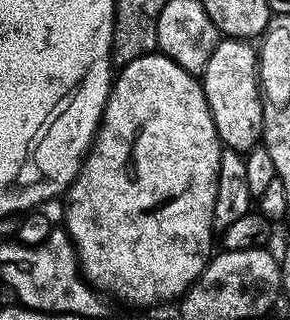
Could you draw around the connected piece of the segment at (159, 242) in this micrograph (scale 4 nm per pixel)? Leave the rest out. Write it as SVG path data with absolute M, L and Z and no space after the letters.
M153 53L136 57L115 74L110 96L102 114L102 124L98 127L98 134L94 136L90 152L87 153L81 169L78 170L78 175L64 196L67 223L65 226L70 232L70 240L74 243L74 249L78 252L78 261L83 276L95 291L105 293L110 297L113 295L175 295L175 297L181 297L186 294L186 290L204 273L216 247L214 206L216 205L220 157L223 150L201 82L184 69L180 69L180 65L176 65L176 61L172 61L167 55Z

